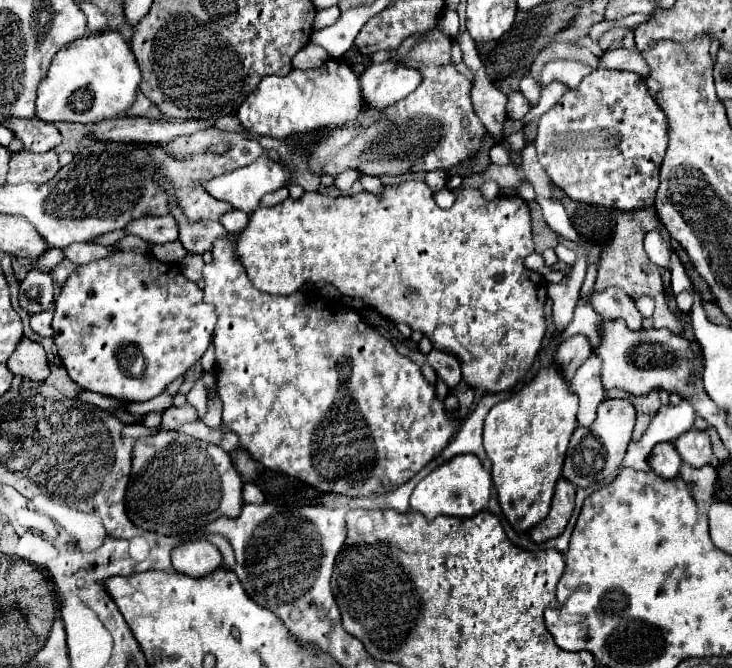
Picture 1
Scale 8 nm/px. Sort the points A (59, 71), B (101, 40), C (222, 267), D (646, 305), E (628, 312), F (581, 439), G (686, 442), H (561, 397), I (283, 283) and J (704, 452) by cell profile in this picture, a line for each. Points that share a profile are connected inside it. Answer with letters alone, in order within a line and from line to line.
A B
C
D
E
F
G J
H
I

